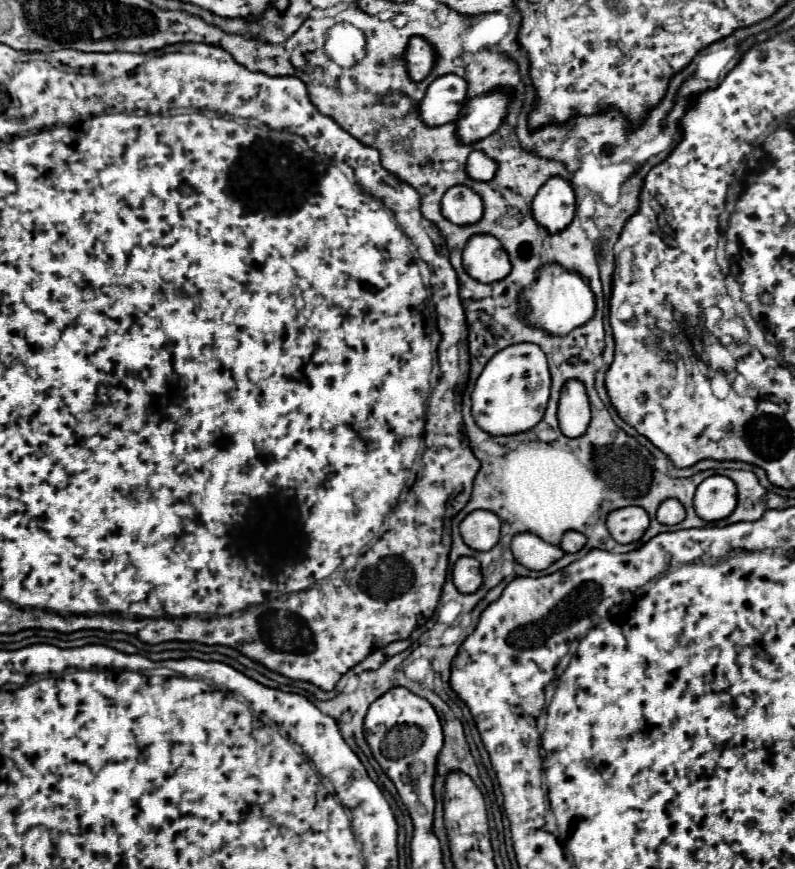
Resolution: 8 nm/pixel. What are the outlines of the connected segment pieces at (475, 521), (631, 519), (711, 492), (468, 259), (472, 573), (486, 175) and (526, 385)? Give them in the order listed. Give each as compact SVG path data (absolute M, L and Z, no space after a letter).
M474 510L460 524L462 540L474 550L490 550L500 538L500 520L494 512Z
M628 506L628 508L610 512L606 524L608 524L608 530L616 542L632 544L644 536L644 532L650 526L650 518L644 508Z
M710 476L706 478L694 496L696 514L706 520L724 520L728 518L738 504L738 490L736 484L726 476Z
M478 234L468 240L462 264L464 270L482 284L504 280L512 268L506 250L490 234Z
M468 556L460 558L454 564L452 576L454 576L454 586L462 594L474 594L482 586L482 570L476 558L468 558Z
M472 152L466 162L466 174L478 182L490 182L496 172L496 162L484 152Z
M512 344L494 354L482 370L472 392L472 416L492 436L508 436L534 428L546 412L550 398L550 372L540 346Z

